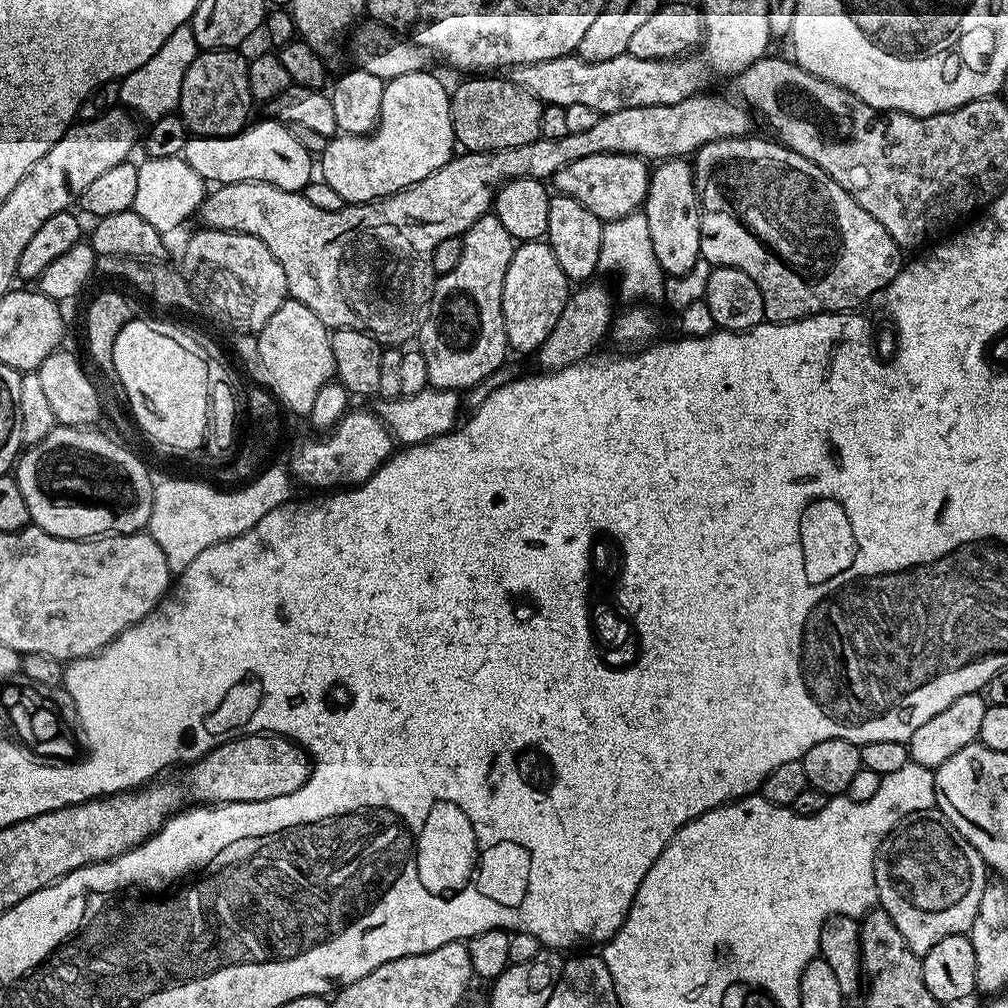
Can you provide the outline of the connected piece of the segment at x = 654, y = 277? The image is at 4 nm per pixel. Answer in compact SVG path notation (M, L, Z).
M635 212L627 215L626 218L609 220L603 223L597 271L603 274L603 272L612 271L613 268L620 274L620 296L618 292L618 298L619 301L620 298L624 301L622 303L638 304L641 302L656 302L652 300L659 299L661 301L665 297L664 281L666 274L662 270L658 258L654 255L654 246L650 237L650 226L643 212Z

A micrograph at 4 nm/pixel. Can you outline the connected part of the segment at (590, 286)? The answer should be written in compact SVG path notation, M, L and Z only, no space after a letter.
M597 282L585 283L583 286L577 287L580 288L577 290L577 292L575 289L575 291L573 291L571 295L569 295L568 301L566 302L566 306L562 310L562 314L558 314L558 322L554 322L554 330L550 330L550 334L546 334L546 342L542 342L542 346L536 349L534 353L534 359L536 359L537 362L541 364L539 366L541 369L547 370L549 372L557 372L558 369L560 368L565 368L566 366L574 366L575 364L587 361L589 357L591 357L593 353L595 353L592 351L594 351L595 348L598 347L599 344L603 342L603 340L606 340L606 337L609 335L610 329L612 327L612 321L614 319L614 311L612 312L612 298L614 302L614 296L613 293L611 296L611 294L608 293L607 290L604 289L602 285L596 283Z

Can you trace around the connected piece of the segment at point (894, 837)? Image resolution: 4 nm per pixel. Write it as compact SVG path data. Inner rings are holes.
M934 807L910 814L880 843L874 878L879 907L890 914L910 950L923 958L942 938L971 933L990 869L978 850Z

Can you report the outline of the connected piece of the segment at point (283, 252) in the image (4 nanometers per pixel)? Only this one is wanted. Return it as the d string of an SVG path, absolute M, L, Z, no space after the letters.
M697 94L673 104L630 106L606 112L600 115L594 126L578 134L568 132L562 138L541 136L534 142L526 142L526 146L510 146L510 150L464 150L453 155L446 166L434 170L430 178L414 182L414 186L395 192L393 196L381 196L369 204L345 203L338 210L318 210L318 206L310 206L303 192L287 192L257 180L221 184L213 187L200 203L199 223L206 228L254 234L254 238L266 242L266 250L278 258L278 266L282 266L286 274L289 297L302 302L302 306L310 306L310 310L318 314L329 330L362 330L376 337L381 345L404 346L407 340L415 341L419 337L424 317L428 315L432 286L438 279L434 270L434 250L438 242L455 236L463 237L470 226L478 222L478 218L489 215L494 208L496 193L505 184L511 180L551 181L558 170L566 170L570 162L578 162L578 158L590 158L590 154L621 152L627 156L638 156L645 162L663 162L691 157L697 148L710 142L751 133L754 116L743 103L708 95Z

